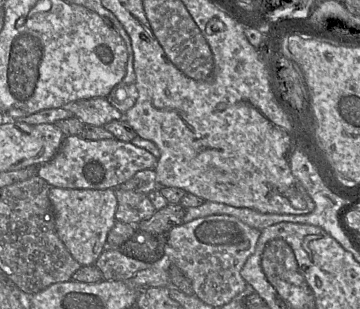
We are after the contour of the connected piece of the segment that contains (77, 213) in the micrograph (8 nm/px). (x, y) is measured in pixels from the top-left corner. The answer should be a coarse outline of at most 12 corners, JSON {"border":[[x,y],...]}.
{"border":[[115,189],[48,191],[56,231],[82,266],[108,247]]}

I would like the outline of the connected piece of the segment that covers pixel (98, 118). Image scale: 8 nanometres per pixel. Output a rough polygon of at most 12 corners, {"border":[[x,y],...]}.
{"border":[[107,98],[64,107],[85,124],[104,126],[124,118]]}

